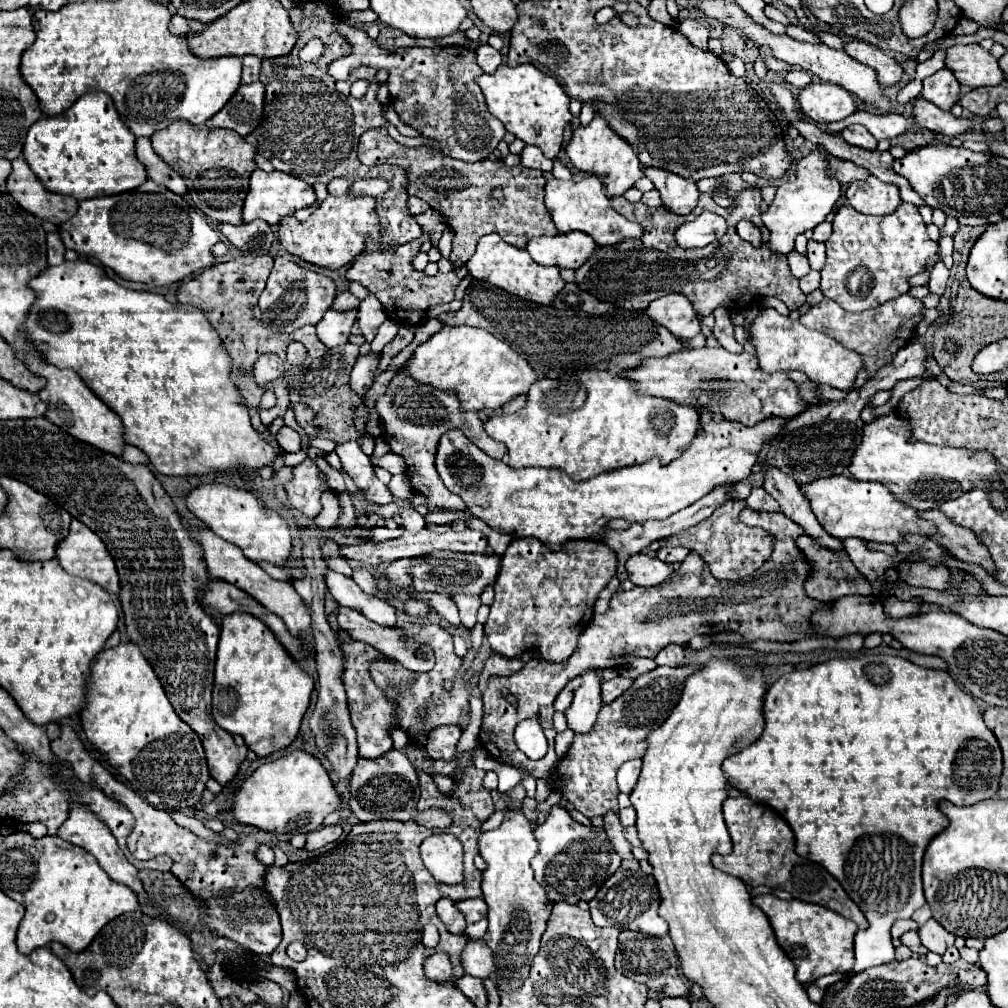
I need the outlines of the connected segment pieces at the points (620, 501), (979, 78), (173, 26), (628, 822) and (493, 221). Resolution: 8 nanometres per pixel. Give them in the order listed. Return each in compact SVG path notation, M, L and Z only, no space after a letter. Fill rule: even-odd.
M768 418L756 426L744 426L740 422L730 420L714 420L698 430L692 446L684 450L684 454L670 464L662 464L658 458L638 466L624 466L620 470L596 474L584 482L574 482L560 468L512 468L502 460L488 458L476 444L464 438L462 430L448 430L436 450L436 470L444 482L444 486L458 494L466 508L480 520L484 520L492 530L502 534L510 534L514 538L538 538L552 550L558 550L566 540L588 540L596 538L598 530L610 518L624 518L628 522L644 522L644 520L664 520L674 512L694 504L704 494L708 494L714 486L726 482L740 482L750 476L752 466L756 464L756 452L760 452L766 438L774 438L786 420Z
M980 44L952 46L946 50L946 68L950 68L960 84L970 88L996 86L1006 76L998 66L998 60Z
M174 14L172 20L170 20L170 32L172 32L172 34L182 34L182 36L186 36L190 30L202 32L202 30L206 29L206 26L207 25L202 22L184 18L184 16L180 16L180 14Z
M618 794L618 802L620 802L620 812L618 812L620 822L624 826L634 826L636 824L636 812L634 812L634 806L630 804L628 796L626 794Z
M372 128L362 134L358 144L358 158L366 166L374 164L398 164L408 172L408 194L424 198L430 208L438 210L444 222L454 232L452 242L452 264L454 268L466 264L474 254L478 238L484 234L498 232L508 244L524 248L530 238L542 234L558 234L546 206L544 206L544 186L546 178L542 170L532 170L526 166L506 168L502 160L480 160L480 162L460 162L448 158L444 152L430 146L404 146L398 144L386 128ZM492 188L502 188L502 200L492 196Z

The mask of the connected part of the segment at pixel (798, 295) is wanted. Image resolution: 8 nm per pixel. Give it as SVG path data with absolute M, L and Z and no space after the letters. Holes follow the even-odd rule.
M757 186L746 188L734 200L738 200L738 206L734 206L732 214L728 216L724 208L714 204L712 196L700 194L696 210L686 216L678 216L672 214L666 206L650 208L642 202L628 202L624 196L610 198L612 208L628 220L638 222L644 228L644 234L642 238L618 242L616 246L596 246L592 256L576 270L576 284L598 300L626 310L646 310L652 300L672 292L684 294L700 316L712 314L718 306L724 306L730 314L742 312L752 306L752 298L756 296L776 296L788 306L788 310L798 310L806 302L806 294L800 290L798 278L792 276L786 256L772 254L772 250L768 250L770 234L768 230L764 230L761 220L761 189ZM702 210L714 210L724 216L728 220L728 230L724 238L714 244L698 250L682 250L680 246L676 246L674 230L676 226L694 220ZM740 220L750 220L760 228L760 248L754 248L750 242L742 240L736 234L736 224Z

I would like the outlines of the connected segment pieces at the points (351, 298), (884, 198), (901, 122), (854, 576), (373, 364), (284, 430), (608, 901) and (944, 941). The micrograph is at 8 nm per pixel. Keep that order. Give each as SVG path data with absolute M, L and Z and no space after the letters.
M350 290L338 294L332 304L332 308L336 308L336 310L348 310L348 308L358 308L358 306L360 306L360 300Z
M868 176L860 182L852 182L846 188L846 200L862 214L892 214L902 202L894 184L886 184L876 176Z
M858 110L856 114L852 114L846 120L827 124L826 130L831 134L840 133L844 129L844 126L849 126L854 124L854 122L864 124L878 142L880 140L892 140L892 138L900 136L908 128L908 120L902 114L880 116L880 114L872 114L872 112Z
M802 534L796 540L796 546L804 552L804 556L810 560L810 566L812 566L812 574L808 576L808 580L804 584L806 594L810 598L816 598L816 600L838 600L840 596L848 596L848 594L864 594L864 596L870 596L872 594L870 582L856 570L856 566L852 564L852 560L848 558L848 554L844 550L832 552L830 548L820 546L808 534Z
M368 352L366 356L360 356L352 368L352 374L350 374L350 388L364 396L366 390L372 386L372 380L376 376L376 370L378 370L378 362L380 362L380 356L378 354L372 354Z
M282 426L276 434L276 442L284 452L300 452L302 444L300 444L300 436L296 430L292 430L290 426Z
M618 870L590 900L590 914L596 926L616 926L620 930L636 930L650 936L664 936L668 934L668 924L658 916L658 906L660 892L654 876L648 876L642 870Z
M930 918L924 926L920 926L918 934L920 934L922 944L930 952L936 952L936 954L944 954L946 948L952 946L954 940L956 940L956 936L954 934L948 934L948 930L944 930L934 918Z

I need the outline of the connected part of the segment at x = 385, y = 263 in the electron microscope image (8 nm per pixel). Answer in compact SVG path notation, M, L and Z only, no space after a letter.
M382 232L376 238L368 238L364 254L360 254L346 272L348 280L356 280L368 290L372 290L382 302L390 320L400 324L418 324L424 320L424 312L442 302L454 300L454 288L468 274L465 266L448 273L439 272L437 276L427 276L424 272L414 270L412 256L420 250L420 242L408 242L404 246L384 246Z

